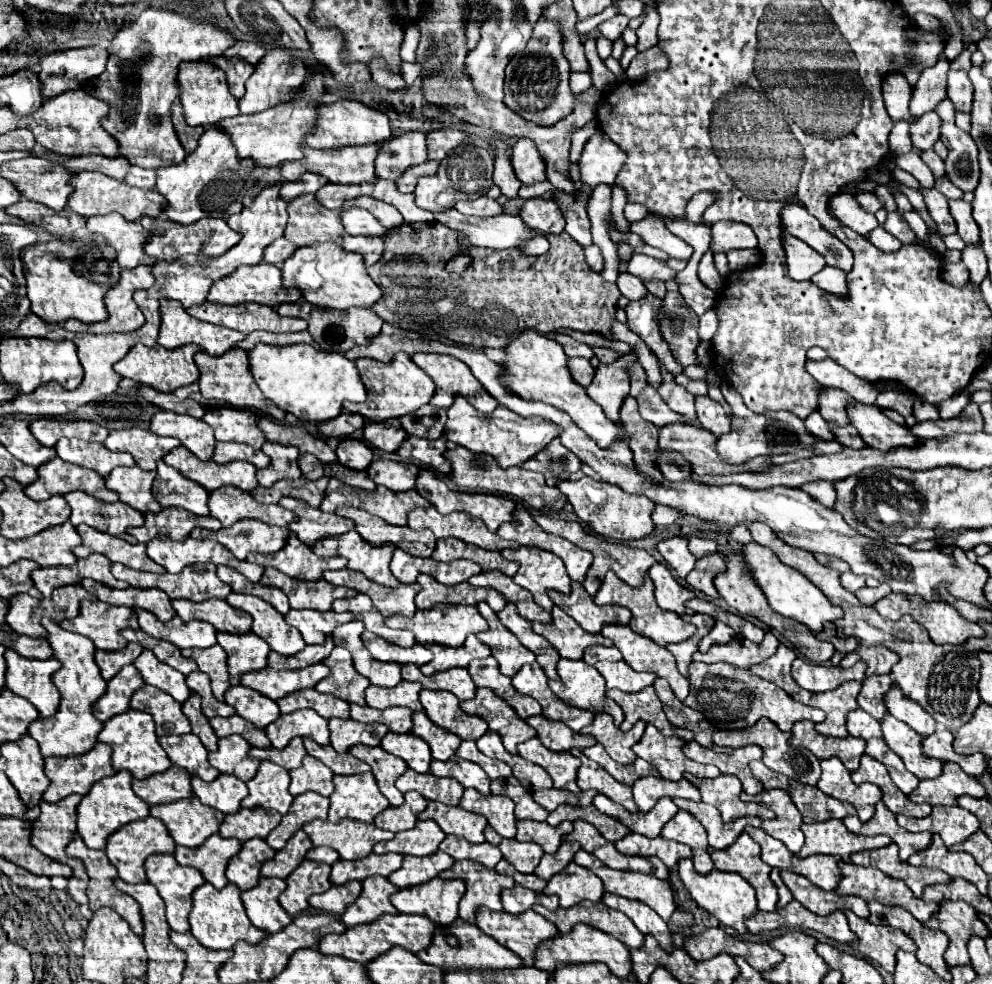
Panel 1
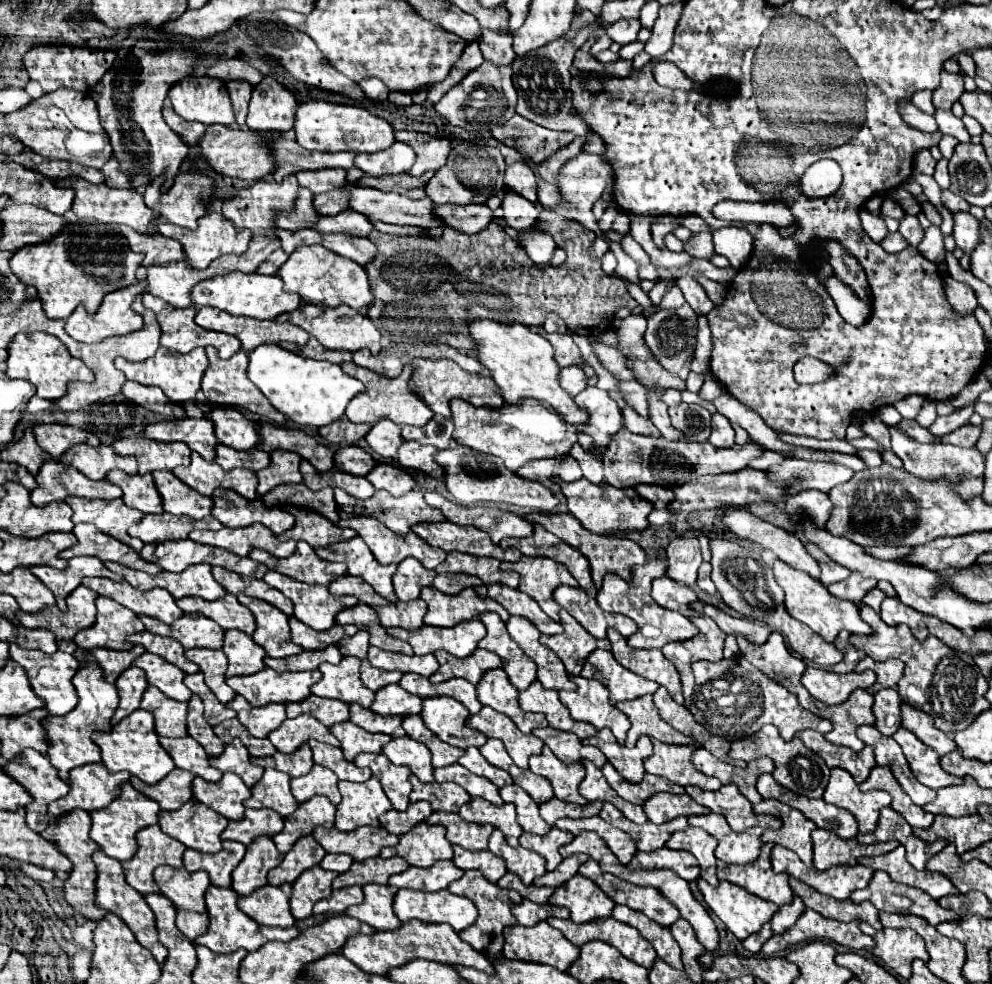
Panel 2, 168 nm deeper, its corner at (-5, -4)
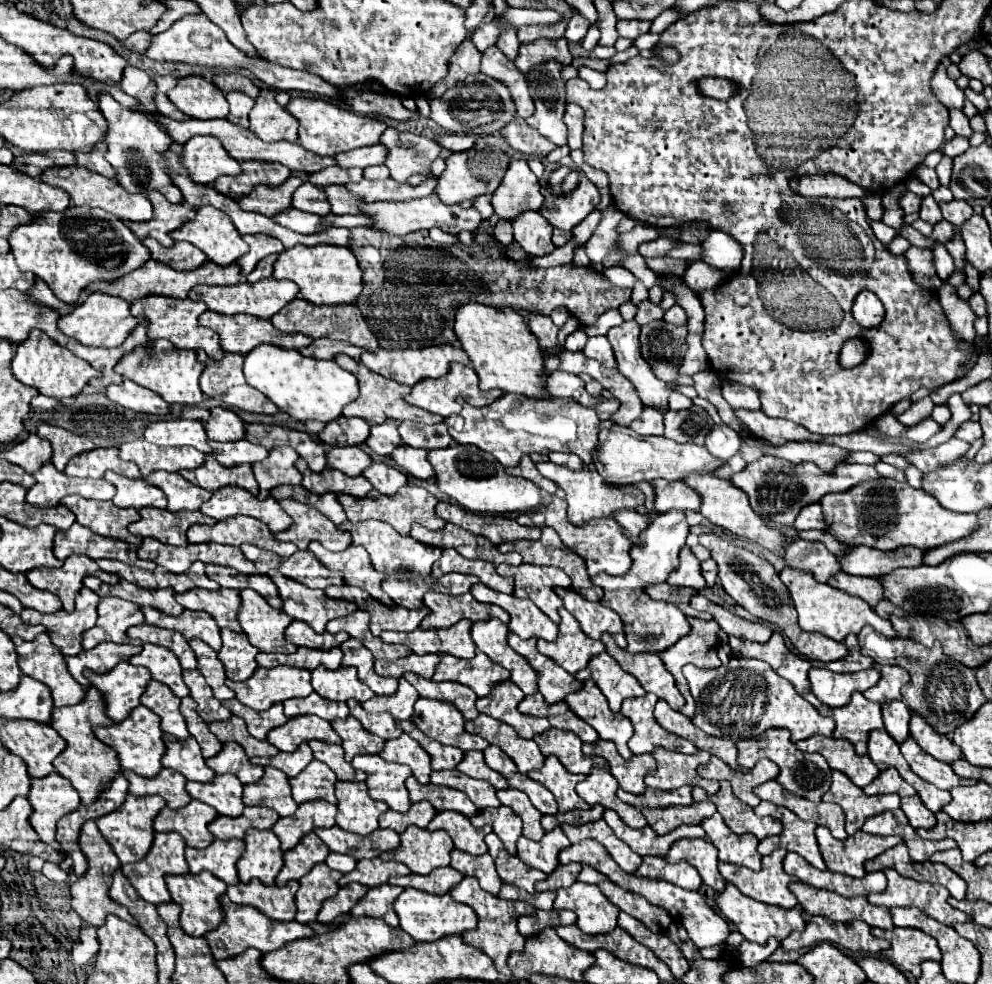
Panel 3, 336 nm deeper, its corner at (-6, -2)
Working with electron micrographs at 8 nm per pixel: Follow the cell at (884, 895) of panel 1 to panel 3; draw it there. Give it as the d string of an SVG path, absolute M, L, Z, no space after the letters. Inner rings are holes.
M894 869L884 871L888 879L888 887L882 893L872 893L868 899L872 905L882 907L918 907L928 917L934 917L936 921L944 925L954 923L966 923L970 921L970 915L954 909L948 905L948 891L942 885L930 885L930 883L918 883L914 879L906 879Z

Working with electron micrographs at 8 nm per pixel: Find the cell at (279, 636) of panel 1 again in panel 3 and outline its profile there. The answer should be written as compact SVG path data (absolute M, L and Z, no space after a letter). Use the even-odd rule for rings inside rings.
M242 589L240 597L242 607L238 611L238 621L258 651L294 653L298 649L284 639L284 631L292 623L290 615L274 609L262 595L252 589Z

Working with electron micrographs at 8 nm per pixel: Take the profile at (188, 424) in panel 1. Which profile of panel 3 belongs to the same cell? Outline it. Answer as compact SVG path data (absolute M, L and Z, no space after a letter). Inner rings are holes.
M170 419L170 421L156 421L150 423L144 431L144 437L150 443L162 445L162 447L194 447L202 453L210 453L206 429L200 421L188 421L188 419Z

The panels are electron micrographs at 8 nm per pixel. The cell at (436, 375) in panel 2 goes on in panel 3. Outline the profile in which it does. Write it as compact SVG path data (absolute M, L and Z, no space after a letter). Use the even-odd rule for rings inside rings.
M452 363L450 365L450 371L438 379L422 379L418 381L414 387L412 387L412 393L406 395L406 401L410 405L416 405L420 409L426 409L430 413L436 413L436 415L442 415L442 417L448 417L448 415L458 414L462 409L462 405L459 404L455 399L462 397L464 401L472 403L474 407L484 407L484 405L492 405L498 397L502 395L502 391L498 389L490 389L490 391L482 391L478 387L478 375L472 367L468 365L460 365L460 363ZM452 401L452 405L450 405Z

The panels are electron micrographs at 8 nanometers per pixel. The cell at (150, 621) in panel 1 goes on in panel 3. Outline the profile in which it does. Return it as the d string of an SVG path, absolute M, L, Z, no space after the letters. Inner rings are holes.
M144 607L142 613L144 613L148 625L156 625L162 629L174 629L174 631L182 633L186 641L200 639L200 641L208 643L210 647L214 647L216 651L220 649L220 629L218 629L216 621L202 611L184 609L178 617L170 617L162 611L154 611L152 607Z

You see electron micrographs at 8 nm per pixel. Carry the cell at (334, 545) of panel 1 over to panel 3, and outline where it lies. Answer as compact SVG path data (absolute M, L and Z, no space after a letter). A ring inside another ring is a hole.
M318 541L310 543L308 549L330 569L334 571L342 571L344 581L348 585L356 585L366 589L376 601L384 603L384 605L394 605L394 601L382 591L382 571L376 571L374 565L370 563L366 549L360 545L350 545L348 549L340 551L340 553L332 553L328 549L324 549Z

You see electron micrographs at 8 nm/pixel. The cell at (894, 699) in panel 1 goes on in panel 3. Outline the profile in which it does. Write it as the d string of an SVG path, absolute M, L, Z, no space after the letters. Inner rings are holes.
M912 711L912 719L910 719L910 737L932 757L936 757L938 761L944 763L952 763L956 759L962 757L960 749L954 745L954 741L948 735L940 735L936 733L928 721L918 715L916 711Z

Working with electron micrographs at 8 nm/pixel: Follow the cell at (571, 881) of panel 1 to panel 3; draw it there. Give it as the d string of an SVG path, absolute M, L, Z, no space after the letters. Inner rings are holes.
M576 881L568 889L560 889L554 901L554 909L574 911L578 915L576 925L588 935L612 931L618 919L618 907L614 907L614 903L602 895L600 887L586 885L582 881Z

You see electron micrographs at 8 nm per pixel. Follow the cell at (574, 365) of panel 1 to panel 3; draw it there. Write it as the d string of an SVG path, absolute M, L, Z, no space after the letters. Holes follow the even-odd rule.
M552 371L546 379L546 387L552 397L562 397L562 399L570 397L570 399L576 399L578 403L592 405L592 397L584 389L584 381L574 373Z

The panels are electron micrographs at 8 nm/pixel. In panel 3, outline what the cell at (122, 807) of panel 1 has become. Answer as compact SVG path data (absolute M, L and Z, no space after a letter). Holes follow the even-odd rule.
M128 795L126 801L122 803L122 807L118 807L116 811L96 819L96 825L102 833L102 837L112 845L112 849L114 849L116 857L120 859L120 863L136 863L148 853L148 849L152 845L152 839L154 839L152 821L164 805L166 805L166 801L160 795L152 795L152 797Z

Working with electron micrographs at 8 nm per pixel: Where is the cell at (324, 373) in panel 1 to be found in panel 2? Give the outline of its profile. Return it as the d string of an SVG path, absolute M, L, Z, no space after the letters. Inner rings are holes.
M261 345L253 349L249 353L247 377L287 419L291 419L297 425L313 425L313 427L331 425L333 421L341 419L347 403L357 393L363 391L361 381L349 377L339 365L307 359L279 345Z

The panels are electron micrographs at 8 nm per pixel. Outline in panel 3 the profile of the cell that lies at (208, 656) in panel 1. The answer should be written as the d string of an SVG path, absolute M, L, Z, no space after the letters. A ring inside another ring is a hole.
M188 641L192 651L196 653L196 659L198 659L198 669L200 673L204 675L206 683L212 687L214 691L214 697L218 701L228 701L228 699L234 699L234 691L226 687L226 675L224 675L224 665L222 661L218 659L216 651L206 645L204 641Z

